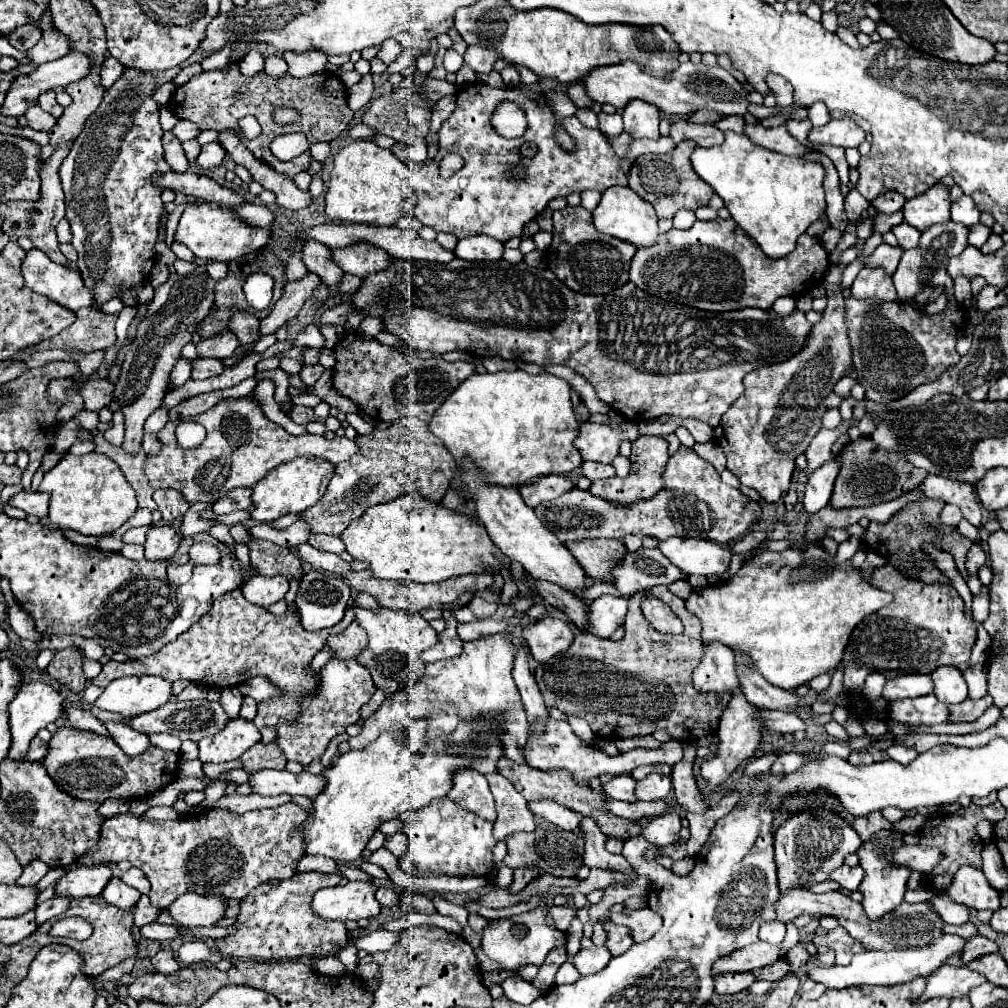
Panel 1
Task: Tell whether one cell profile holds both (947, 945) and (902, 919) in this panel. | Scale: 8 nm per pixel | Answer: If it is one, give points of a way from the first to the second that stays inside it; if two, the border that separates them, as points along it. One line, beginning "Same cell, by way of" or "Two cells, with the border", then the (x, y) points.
Two cells, with the border (865, 950), (890, 951), (920, 947), (925, 946), (925, 943), (932, 942), (933, 939), (940, 939), (941, 935), (945, 934)

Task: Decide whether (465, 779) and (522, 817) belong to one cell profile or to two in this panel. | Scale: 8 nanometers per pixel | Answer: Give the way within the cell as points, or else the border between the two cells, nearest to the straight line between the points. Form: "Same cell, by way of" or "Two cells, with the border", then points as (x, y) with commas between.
Two cells, with the border (485, 775), (486, 780), (489, 782), (490, 790), (492, 791), (495, 800), (495, 807), (497, 810), (496, 822), (493, 823)

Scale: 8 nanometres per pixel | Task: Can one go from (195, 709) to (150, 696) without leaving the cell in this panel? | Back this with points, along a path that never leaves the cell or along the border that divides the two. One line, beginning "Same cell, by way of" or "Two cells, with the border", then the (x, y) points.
Two cells, with the border (133, 717), (157, 710), (160, 706), (164, 706), (166, 702), (174, 698)

